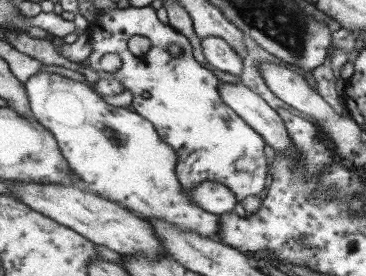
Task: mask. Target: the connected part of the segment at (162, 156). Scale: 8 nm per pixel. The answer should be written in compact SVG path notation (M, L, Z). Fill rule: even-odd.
M36 73L26 83L26 97L34 119L56 139L68 167L82 179L84 191L120 205L146 221L164 221L178 231L192 231L214 239L218 219L194 207L176 179L178 155L164 143L152 123L132 109L112 107L86 83L54 73Z

